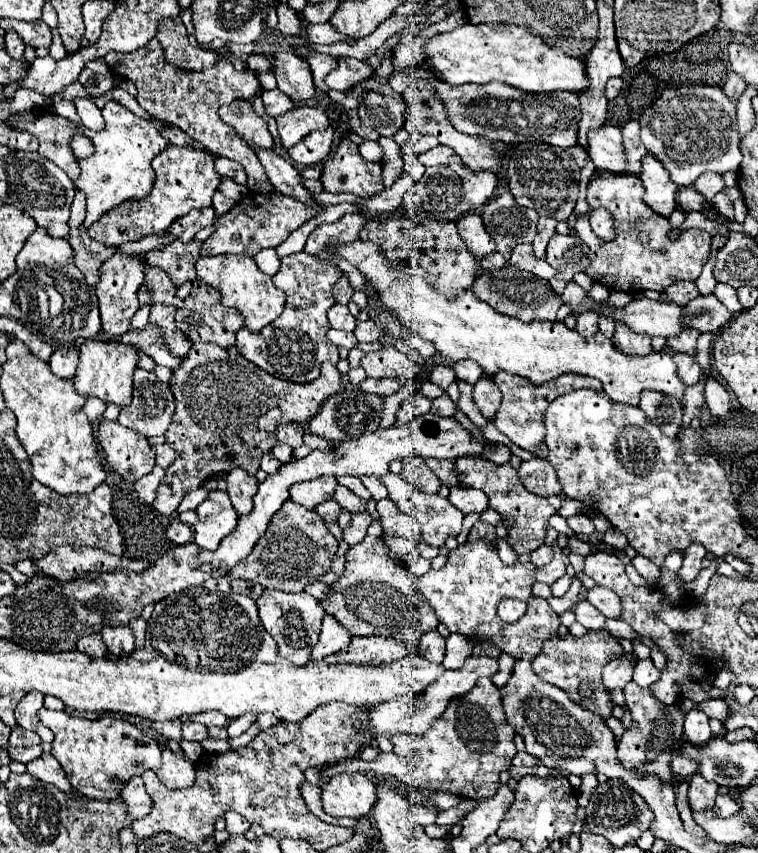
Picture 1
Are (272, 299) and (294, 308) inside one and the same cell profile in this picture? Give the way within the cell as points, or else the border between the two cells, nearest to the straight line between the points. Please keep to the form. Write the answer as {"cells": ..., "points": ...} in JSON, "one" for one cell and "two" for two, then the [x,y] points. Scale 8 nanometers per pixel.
{"cells":"two","points":[[243,326],[251,331],[251,333],[259,333],[263,327],[270,325],[283,313],[286,295],[282,289],[275,287],[271,277]]}

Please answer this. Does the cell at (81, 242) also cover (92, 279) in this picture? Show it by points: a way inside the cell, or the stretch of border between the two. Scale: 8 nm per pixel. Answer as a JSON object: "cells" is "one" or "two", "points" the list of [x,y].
{"cells":"one","points":[[80,261]]}

